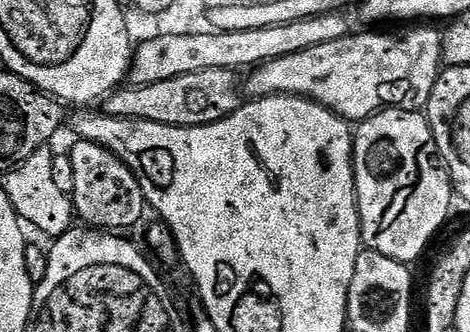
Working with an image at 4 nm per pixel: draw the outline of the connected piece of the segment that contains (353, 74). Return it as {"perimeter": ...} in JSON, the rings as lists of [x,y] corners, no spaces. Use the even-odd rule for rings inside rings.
{"perimeter":[[[420,27],[405,28],[408,29],[405,33],[356,33],[255,66],[247,74],[248,81],[246,77],[247,96],[252,99],[281,95],[309,97],[311,101],[324,105],[349,123],[365,121],[382,109],[423,110],[442,72],[444,38],[439,28],[416,28]]]}

